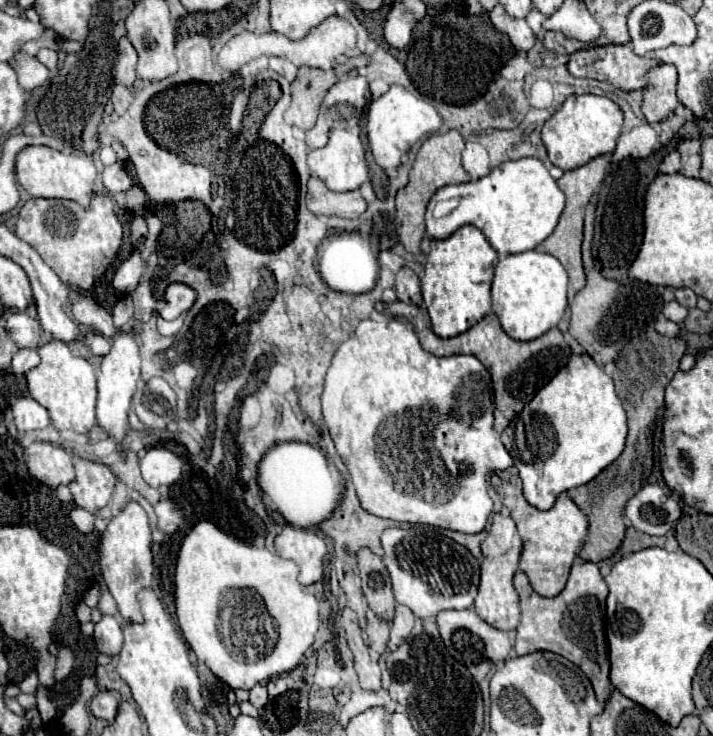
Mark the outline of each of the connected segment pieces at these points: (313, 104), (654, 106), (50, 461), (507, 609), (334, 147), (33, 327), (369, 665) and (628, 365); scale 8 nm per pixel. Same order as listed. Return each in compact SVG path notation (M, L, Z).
M299 67L297 79L291 83L291 107L285 113L285 121L299 129L311 129L317 121L321 101L325 93L337 83L337 75L333 71Z
M657 65L647 73L647 87L643 89L643 115L649 123L663 121L669 117L679 99L675 97L677 71L675 65Z
M33 443L25 449L25 463L29 473L51 489L75 481L73 457L59 445Z
M497 513L491 523L489 537L481 545L483 549L483 567L481 567L481 585L479 595L475 599L475 609L483 621L501 631L517 629L519 625L519 595L513 587L513 575L519 569L519 557L523 549L523 541L515 527L515 521L509 515Z
M331 129L329 143L323 149L315 149L307 157L307 165L313 177L319 177L331 191L355 191L369 179L365 163L365 147L359 137L359 129Z
M13 313L7 319L5 329L9 331L9 335L17 343L17 347L37 347L39 345L41 327L27 313Z
M349 619L347 623L349 623L349 625L345 625L347 627L347 641L349 641L349 647L355 657L355 671L359 675L361 687L367 691L377 691L377 689L381 689L381 669L377 663L373 663L369 647L365 645L365 641L361 637L361 627L357 625L357 621L353 623Z
M649 329L643 335L635 337L617 359L613 381L615 381L615 391L619 399L623 401L623 407L629 419L627 445L623 453L619 455L619 459L615 459L611 467L603 469L591 483L567 491L573 503L589 519L589 535L587 535L583 551L579 553L583 561L597 563L597 559L607 559L621 547L621 541L625 537L623 511L625 511L627 501L647 483L647 477L651 475L655 419L657 419L659 409L663 409L665 387L679 371L679 361L685 355L685 351L687 351L687 345L683 339L665 337L657 333L655 329Z

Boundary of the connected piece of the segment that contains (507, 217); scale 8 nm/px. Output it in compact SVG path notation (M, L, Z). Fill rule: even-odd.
M525 157L501 163L477 181L441 187L427 205L425 223L431 239L445 239L463 225L475 225L499 255L509 255L531 251L543 243L557 227L563 207L565 195L545 165L535 157Z

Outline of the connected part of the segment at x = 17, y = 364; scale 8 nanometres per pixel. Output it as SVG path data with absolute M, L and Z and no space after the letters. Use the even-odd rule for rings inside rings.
M19 349L17 355L13 357L11 363L11 371L15 375L25 375L27 371L31 371L33 367L37 367L41 363L41 357L37 353L37 349Z

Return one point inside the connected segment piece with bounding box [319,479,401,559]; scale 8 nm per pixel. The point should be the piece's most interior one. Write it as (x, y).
(351, 527)

